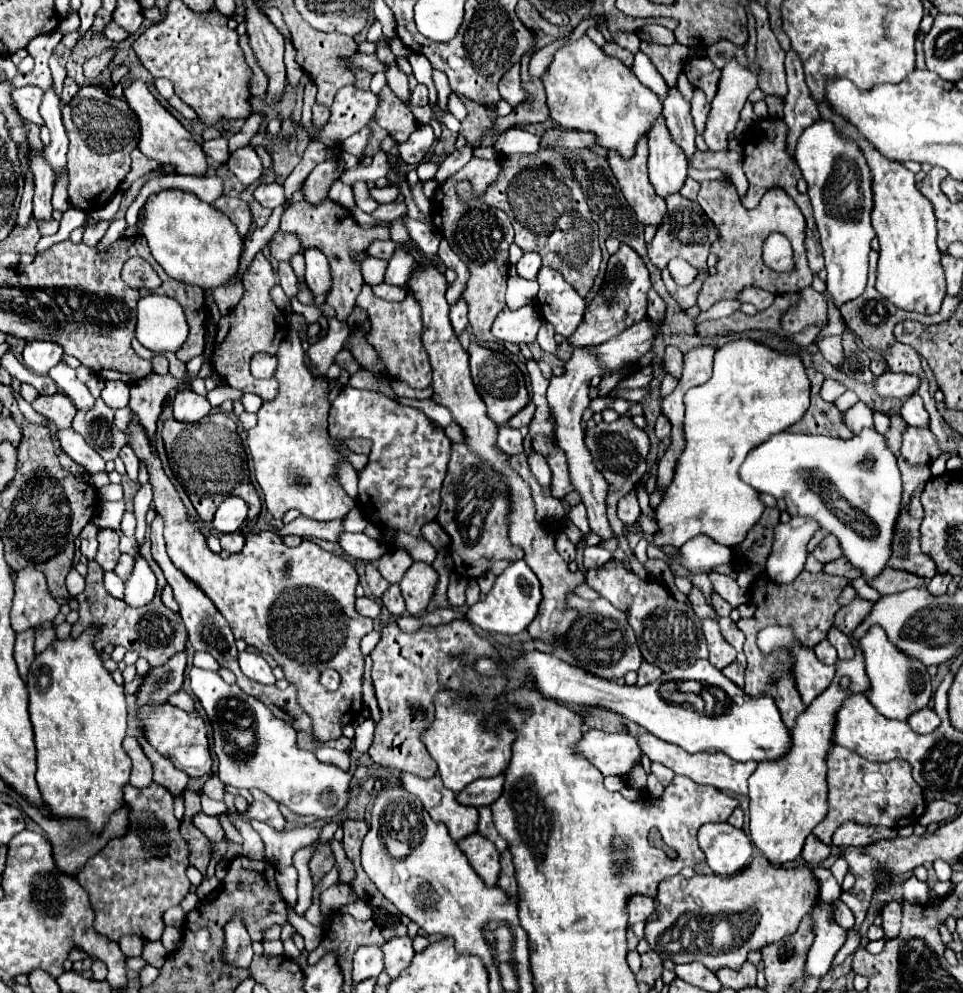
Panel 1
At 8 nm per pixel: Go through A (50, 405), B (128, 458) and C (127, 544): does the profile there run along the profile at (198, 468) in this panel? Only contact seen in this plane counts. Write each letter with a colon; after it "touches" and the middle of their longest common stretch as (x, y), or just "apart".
A: apart
B: apart
C: apart

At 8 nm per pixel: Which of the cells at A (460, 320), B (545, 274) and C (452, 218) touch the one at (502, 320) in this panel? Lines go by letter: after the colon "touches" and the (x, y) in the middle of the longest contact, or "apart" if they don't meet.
A: apart
B: touches (540, 311)
C: touches (492, 322)

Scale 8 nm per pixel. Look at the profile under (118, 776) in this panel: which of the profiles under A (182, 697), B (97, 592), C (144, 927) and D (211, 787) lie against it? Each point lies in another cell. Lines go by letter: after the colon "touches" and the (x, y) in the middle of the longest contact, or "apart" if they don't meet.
A: apart
B: touches (93, 638)
C: touches (123, 793)
D: apart

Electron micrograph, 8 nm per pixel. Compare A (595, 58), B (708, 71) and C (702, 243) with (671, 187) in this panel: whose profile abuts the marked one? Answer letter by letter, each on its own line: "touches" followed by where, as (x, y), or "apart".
A: touches (652, 127)
B: apart
C: touches (671, 194)

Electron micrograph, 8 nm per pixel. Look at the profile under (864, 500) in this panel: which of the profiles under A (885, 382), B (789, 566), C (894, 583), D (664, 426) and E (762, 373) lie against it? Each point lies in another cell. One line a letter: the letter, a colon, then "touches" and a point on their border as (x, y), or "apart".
A: apart
B: touches (809, 517)
C: touches (877, 574)
D: apart
E: touches (745, 458)

